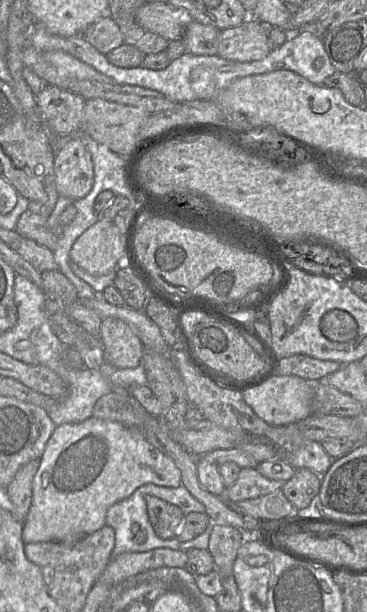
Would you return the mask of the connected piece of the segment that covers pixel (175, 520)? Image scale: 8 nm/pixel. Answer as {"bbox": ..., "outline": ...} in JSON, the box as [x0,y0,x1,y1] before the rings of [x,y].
{"bbox":[144,494,185,539],"outline":[[[149,494],[144,499],[156,535],[161,539],[175,538],[185,518],[183,511],[176,505]]]}

